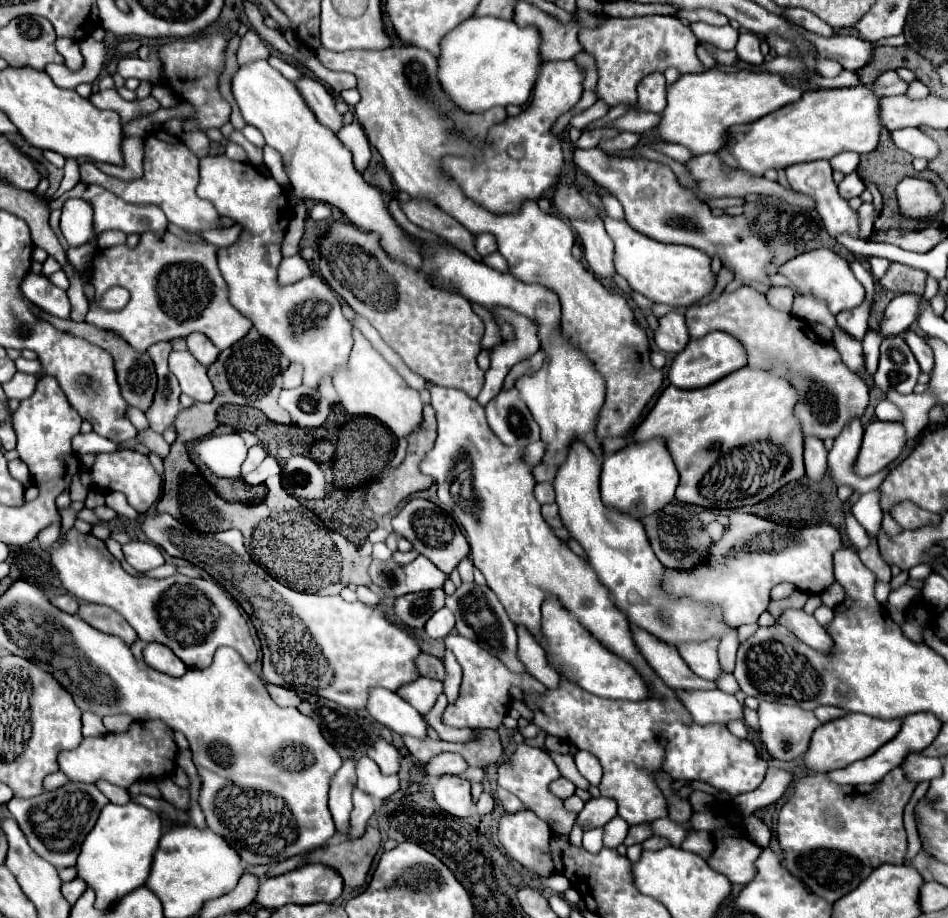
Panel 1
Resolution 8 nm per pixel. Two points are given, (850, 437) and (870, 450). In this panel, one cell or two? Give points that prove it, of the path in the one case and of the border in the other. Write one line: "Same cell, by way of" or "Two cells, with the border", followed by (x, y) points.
Two cells, with the border (865, 426), (860, 452), (854, 461), (854, 473), (860, 477), (871, 477), (873, 474), (878, 474), (881, 470), (888, 467)

